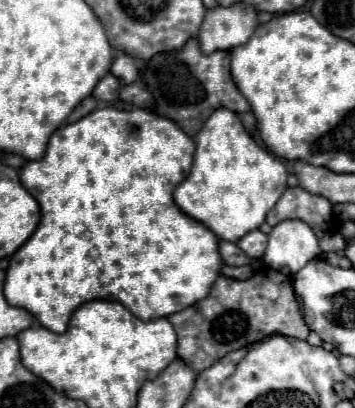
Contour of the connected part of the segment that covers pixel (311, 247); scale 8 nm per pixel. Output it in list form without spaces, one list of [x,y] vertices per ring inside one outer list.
[[[288,219],[278,223],[268,235],[268,247],[262,261],[268,267],[292,277],[320,253],[322,251],[314,231],[298,219]]]

